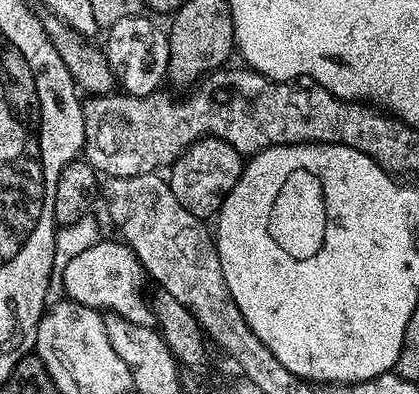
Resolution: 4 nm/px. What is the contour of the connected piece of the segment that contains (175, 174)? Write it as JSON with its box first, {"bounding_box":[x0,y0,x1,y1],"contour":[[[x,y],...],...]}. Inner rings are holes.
{"bounding_box":[166,135,245,219],"contour":[[[209,135],[201,137],[184,151],[170,166],[169,173],[172,174],[167,174],[166,180],[174,191],[174,199],[178,199],[178,203],[182,203],[182,207],[186,207],[190,215],[212,219],[224,206],[226,195],[234,187],[234,183],[238,183],[245,164],[245,158],[238,151],[234,151],[227,141]]]}

